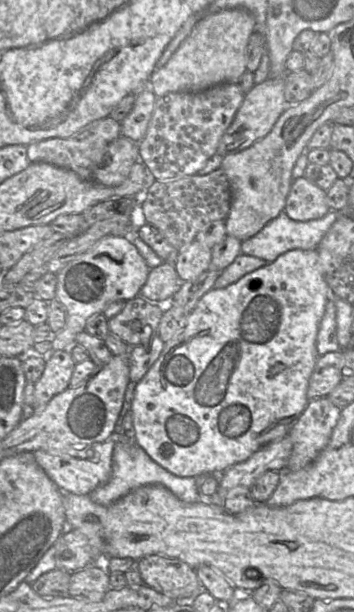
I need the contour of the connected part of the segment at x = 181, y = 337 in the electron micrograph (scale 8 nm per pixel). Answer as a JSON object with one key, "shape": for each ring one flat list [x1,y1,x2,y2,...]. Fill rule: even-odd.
{"shape":[[294,249,280,255,275,261,243,276,237,282,204,294,190,312,184,329,164,348,145,376,136,384,132,402,134,440,160,466,179,477,196,477,201,474,224,472,231,466,247,460,262,446,285,437,309,403,309,379,319,354,316,339,326,304,334,294,321,272,318,251]]}

